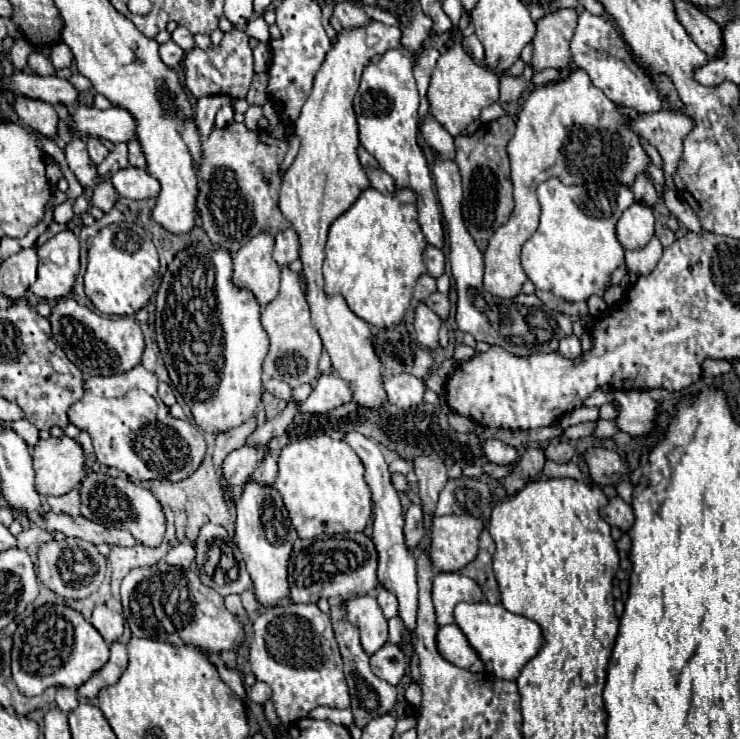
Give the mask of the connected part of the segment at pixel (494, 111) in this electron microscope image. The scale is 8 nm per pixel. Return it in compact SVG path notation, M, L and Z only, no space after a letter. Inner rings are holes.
M496 103L496 105L490 105L490 107L486 107L486 109L482 111L480 121L482 121L482 123L490 123L490 121L502 117L502 115L504 115L504 109L502 109L500 103Z

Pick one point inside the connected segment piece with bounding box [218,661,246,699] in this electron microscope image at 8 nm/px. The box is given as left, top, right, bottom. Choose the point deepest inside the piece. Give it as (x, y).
(229, 676)

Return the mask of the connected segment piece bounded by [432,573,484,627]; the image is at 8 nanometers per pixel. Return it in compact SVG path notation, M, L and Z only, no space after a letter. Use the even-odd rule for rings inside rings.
M438 573L432 585L432 601L434 601L438 625L442 627L454 623L456 603L460 601L478 603L482 601L482 597L484 595L478 583L474 583L470 577L464 577L462 573Z

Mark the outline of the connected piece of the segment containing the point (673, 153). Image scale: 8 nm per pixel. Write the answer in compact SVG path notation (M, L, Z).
M662 109L658 113L642 113L636 119L628 121L628 127L642 135L654 145L664 161L662 169L666 175L666 185L672 189L672 173L676 171L678 159L682 155L682 139L692 129L692 119L670 109Z

